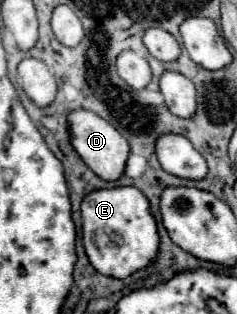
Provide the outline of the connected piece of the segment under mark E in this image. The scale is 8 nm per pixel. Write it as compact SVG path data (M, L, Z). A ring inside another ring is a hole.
M115 186L89 192L81 202L83 218L83 248L91 266L113 278L127 278L143 270L157 254L159 234L155 218L149 212L149 200L135 186ZM115 236L119 236L115 240Z

